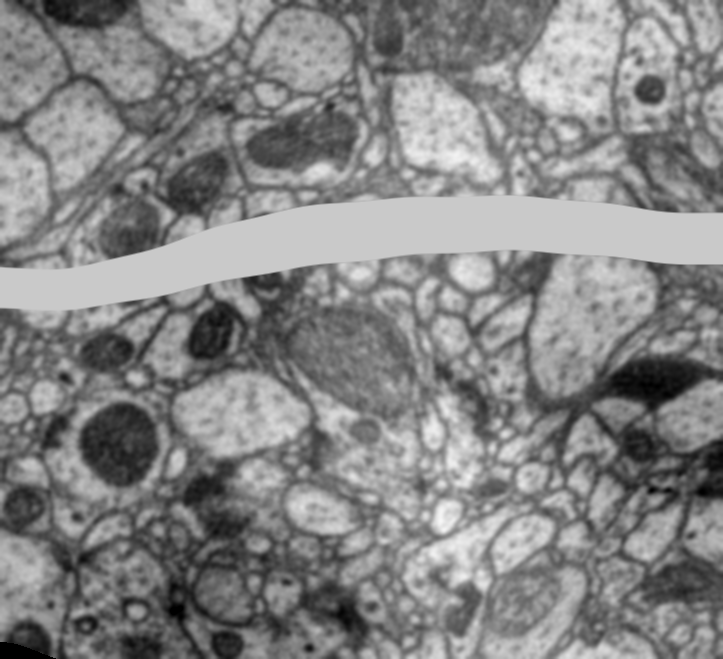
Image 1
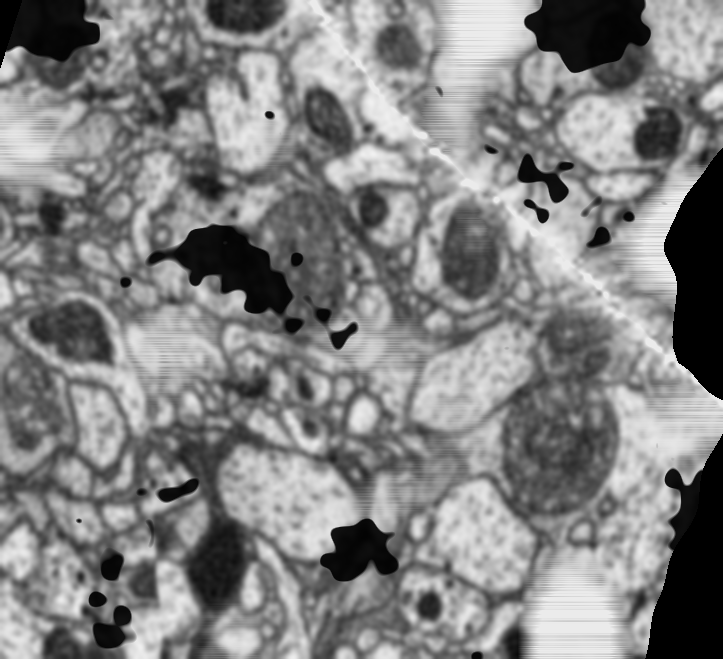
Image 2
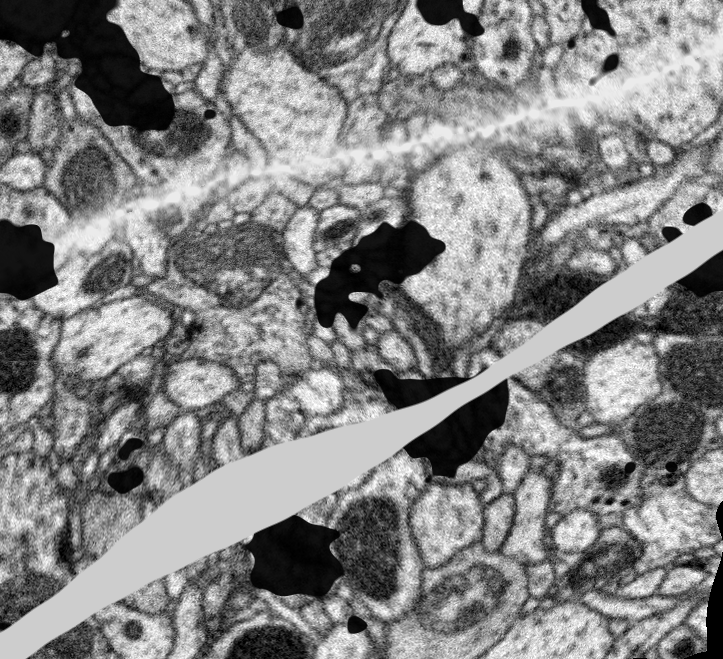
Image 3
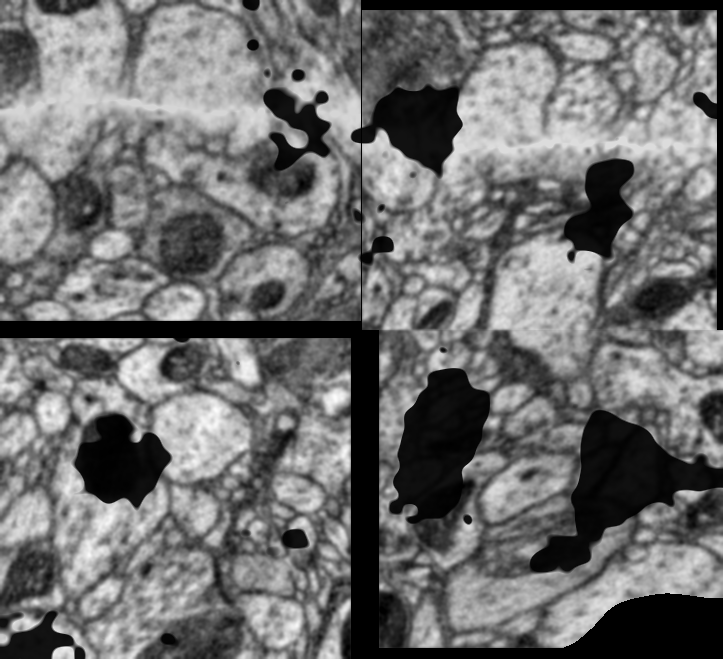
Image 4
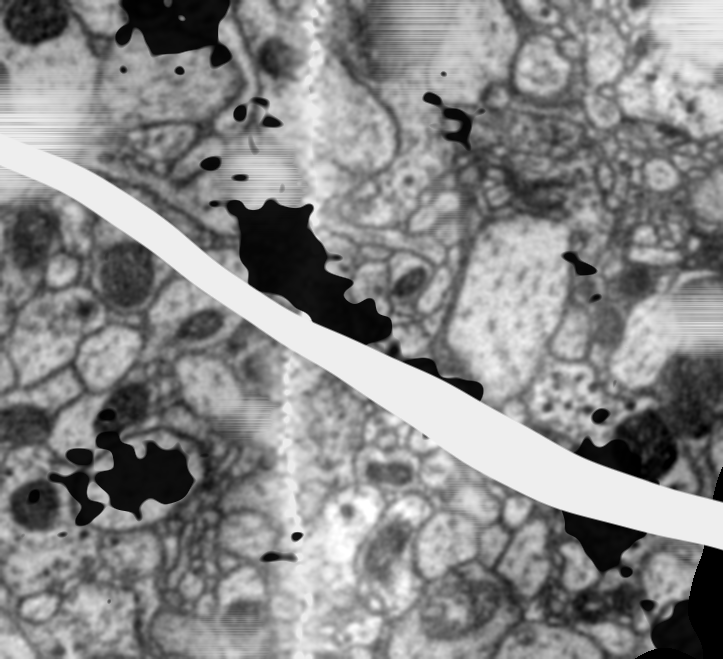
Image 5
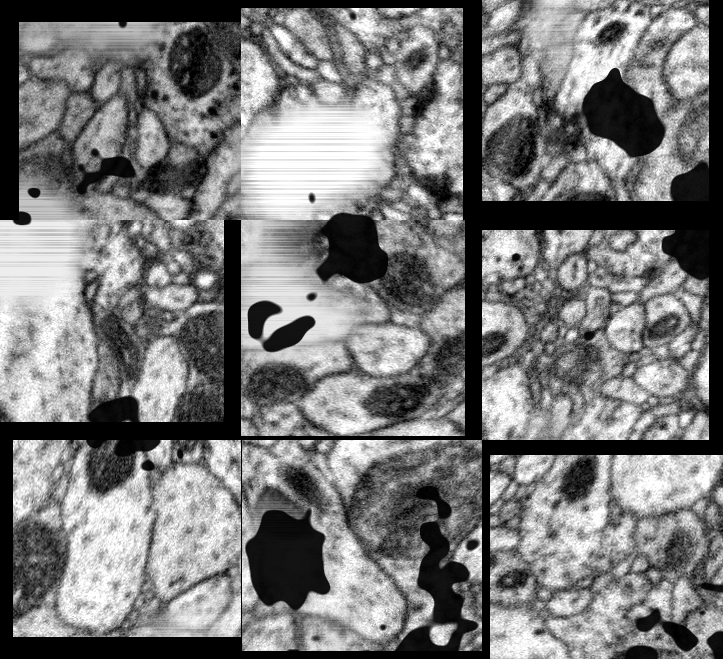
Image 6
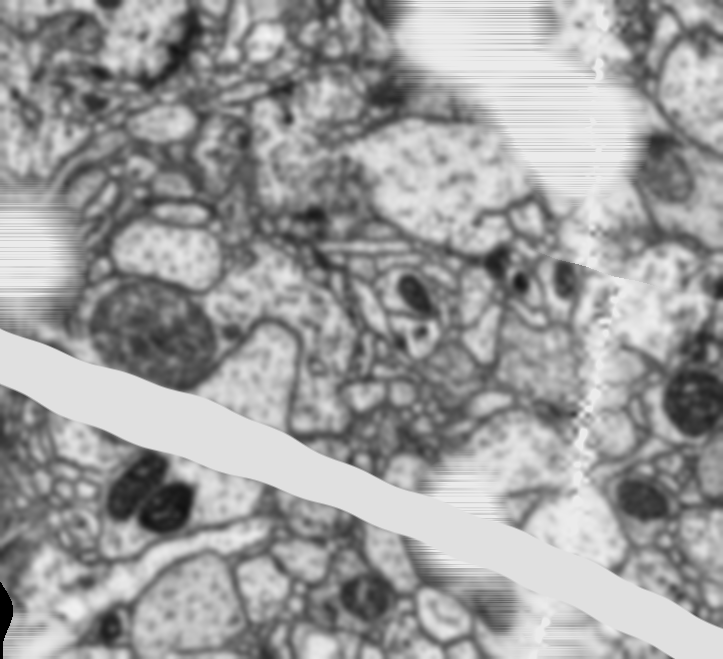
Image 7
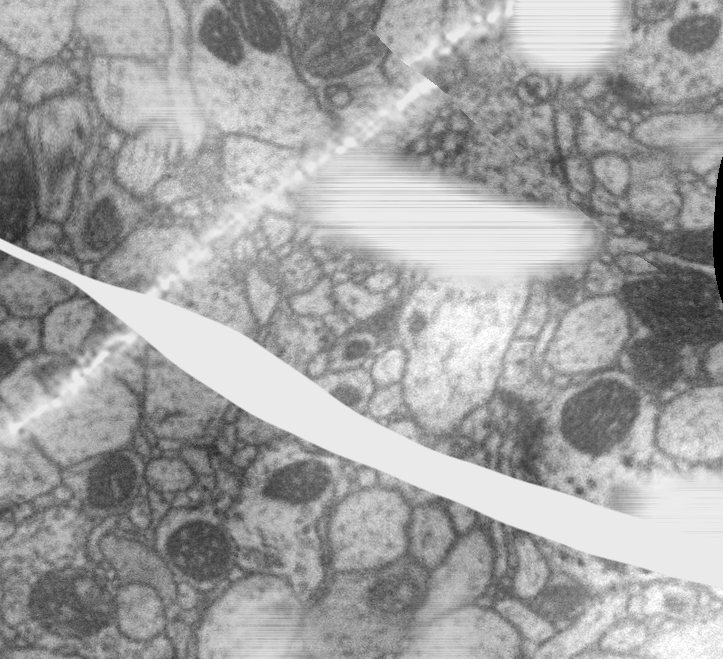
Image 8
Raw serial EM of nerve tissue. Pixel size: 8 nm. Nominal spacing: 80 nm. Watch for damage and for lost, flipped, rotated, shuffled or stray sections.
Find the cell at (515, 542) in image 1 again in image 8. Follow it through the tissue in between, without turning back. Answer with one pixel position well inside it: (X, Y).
(370, 528)

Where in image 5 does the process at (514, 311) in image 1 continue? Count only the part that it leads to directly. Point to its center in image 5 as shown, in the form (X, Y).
(430, 301)

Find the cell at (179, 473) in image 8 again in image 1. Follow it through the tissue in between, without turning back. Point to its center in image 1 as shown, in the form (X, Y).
(316, 510)

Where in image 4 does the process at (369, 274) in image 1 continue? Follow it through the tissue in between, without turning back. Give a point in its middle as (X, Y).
(356, 265)

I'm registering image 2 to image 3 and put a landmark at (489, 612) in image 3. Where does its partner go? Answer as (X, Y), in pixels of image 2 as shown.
(6, 415)

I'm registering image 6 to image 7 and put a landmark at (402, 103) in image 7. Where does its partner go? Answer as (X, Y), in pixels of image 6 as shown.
(106, 347)

